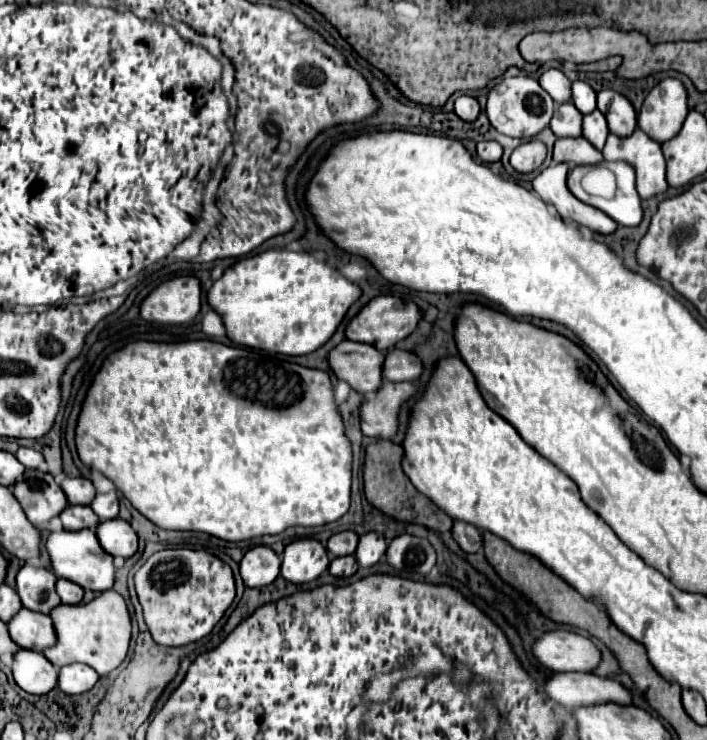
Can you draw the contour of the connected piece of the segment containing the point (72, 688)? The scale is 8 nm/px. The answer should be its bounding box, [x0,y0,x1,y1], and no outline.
[57,663,99,695]

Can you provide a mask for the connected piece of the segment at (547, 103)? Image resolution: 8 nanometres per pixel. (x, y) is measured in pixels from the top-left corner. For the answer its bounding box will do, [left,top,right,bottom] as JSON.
[485,75,553,139]

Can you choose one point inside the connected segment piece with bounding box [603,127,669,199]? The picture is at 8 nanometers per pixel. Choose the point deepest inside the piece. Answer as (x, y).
(639, 149)

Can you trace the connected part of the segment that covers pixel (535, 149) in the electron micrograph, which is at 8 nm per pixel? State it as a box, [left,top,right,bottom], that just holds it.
[511,139,547,173]

